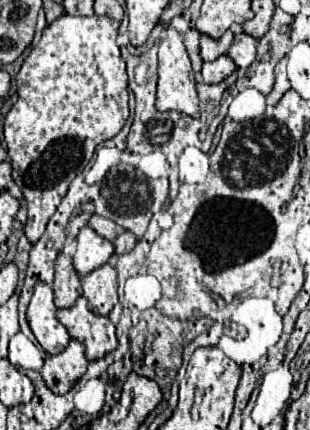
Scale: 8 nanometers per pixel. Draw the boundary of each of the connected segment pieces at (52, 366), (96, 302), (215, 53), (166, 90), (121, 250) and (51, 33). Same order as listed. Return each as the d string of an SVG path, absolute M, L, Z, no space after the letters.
M70 340L64 352L48 356L42 368L42 380L54 394L66 394L76 380L86 372L86 356L84 344L78 340Z
M104 264L82 278L82 290L94 314L108 316L114 304L118 302L116 275L112 264Z
M226 30L226 32L222 34L222 38L218 38L218 40L212 40L210 36L202 34L202 36L200 36L200 58L202 58L204 62L212 62L212 60L216 60L218 56L226 54L228 48L230 48L230 44L232 44L232 38L234 38L232 30Z
M168 26L166 36L160 40L158 46L158 94L156 94L156 108L160 112L176 110L180 114L198 118L198 94L196 94L196 80L192 76L192 64L186 54L182 36Z
M124 231L112 243L115 248L115 254L121 255L132 251L137 244L137 239L131 232Z
M64 14L44 28L40 42L32 48L16 76L18 100L4 118L4 138L12 160L12 180L20 186L28 206L24 234L30 244L36 244L44 234L50 216L66 196L74 176L90 162L94 148L116 136L128 118L128 76L120 48L116 46L118 26L120 22L106 16Z

